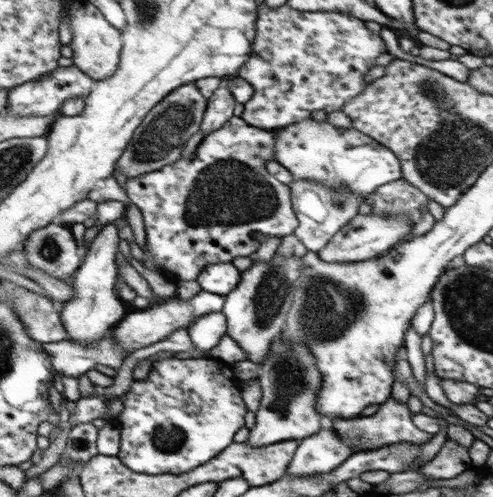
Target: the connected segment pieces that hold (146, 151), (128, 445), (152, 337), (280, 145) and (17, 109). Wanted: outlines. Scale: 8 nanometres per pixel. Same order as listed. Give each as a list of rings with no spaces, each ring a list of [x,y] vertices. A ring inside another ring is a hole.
[[[188,83],[169,92],[143,118],[140,126],[134,131],[132,140],[118,159],[117,168],[122,170],[128,179],[136,179],[168,164],[180,160],[185,143],[201,130],[203,114],[207,107],[207,98],[202,96],[194,83]]]
[[[164,358],[151,366],[148,378],[135,380],[130,391],[121,396],[124,408],[114,423],[121,433],[117,457],[134,472],[142,474],[184,474],[216,458],[234,443],[235,434],[245,426],[248,411],[242,400],[240,383],[232,376],[228,365],[214,358]]]
[[[130,262],[117,265],[117,273],[122,275],[125,282],[137,292],[138,296],[143,296],[150,300],[150,306],[143,310],[136,310],[123,316],[123,319],[117,323],[111,330],[110,335],[117,340],[117,344],[123,348],[126,353],[134,353],[138,348],[150,346],[159,340],[170,336],[174,330],[184,328],[187,324],[192,324],[199,316],[204,316],[209,312],[220,312],[225,303],[225,296],[220,296],[212,292],[201,290],[190,301],[182,301],[178,296],[167,299],[159,299],[153,294],[150,286],[132,267]]]
[[[308,117],[303,121],[289,124],[290,128],[275,129],[274,161],[284,165],[293,176],[293,180],[311,180],[324,186],[338,189],[349,189],[364,196],[364,200],[379,186],[403,178],[400,161],[389,148],[382,146],[377,140],[362,134],[354,128],[341,129],[332,126],[327,120],[322,122]]]
[[[76,65],[58,67],[52,72],[20,84],[10,89],[7,94],[6,109],[18,116],[48,116],[60,110],[67,98],[89,96],[94,80],[84,74]]]

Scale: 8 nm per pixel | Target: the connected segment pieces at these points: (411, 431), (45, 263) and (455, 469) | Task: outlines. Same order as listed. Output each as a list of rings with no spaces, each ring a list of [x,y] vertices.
[[[389,398],[379,405],[378,411],[373,416],[357,417],[356,419],[334,419],[329,421],[329,425],[351,447],[356,447],[359,452],[372,450],[382,446],[408,442],[409,444],[428,443],[434,436],[419,430],[412,423],[411,411],[406,404],[396,402],[394,398]]]
[[[49,224],[31,232],[21,249],[28,263],[57,279],[73,275],[82,262],[70,226],[65,224]]]
[[[447,439],[436,456],[418,473],[426,479],[450,479],[472,466],[468,448]]]

